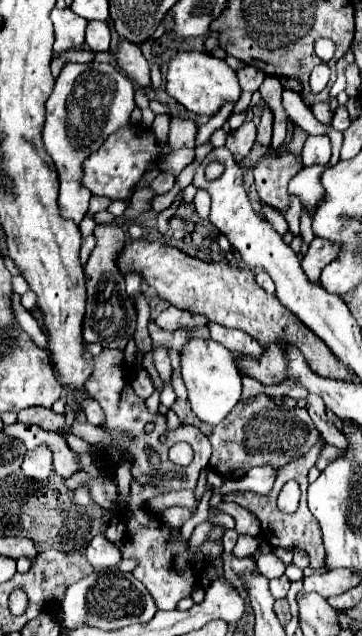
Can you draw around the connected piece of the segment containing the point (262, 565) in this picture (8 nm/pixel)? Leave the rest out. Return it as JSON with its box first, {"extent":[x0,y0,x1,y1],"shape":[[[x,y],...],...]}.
{"extent":[257,552,285,580],"shape":[[[273,552],[262,554],[257,561],[259,571],[269,580],[278,578],[285,573],[285,564]]]}

